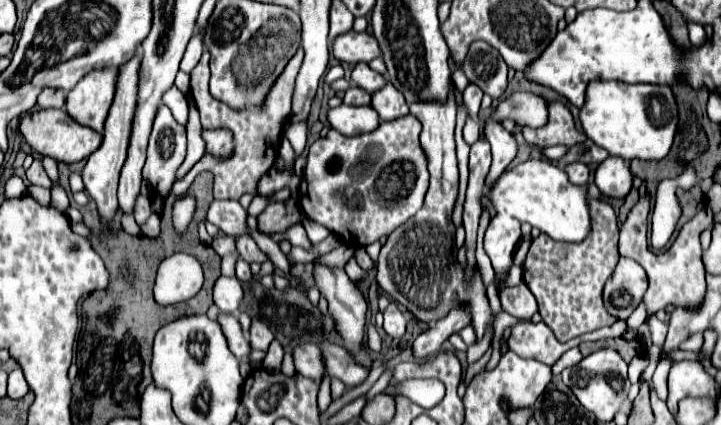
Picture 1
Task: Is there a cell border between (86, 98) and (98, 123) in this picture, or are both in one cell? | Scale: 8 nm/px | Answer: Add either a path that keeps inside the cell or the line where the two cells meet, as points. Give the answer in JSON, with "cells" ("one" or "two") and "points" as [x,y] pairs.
{"cells":"one","points":[[98,121]]}

